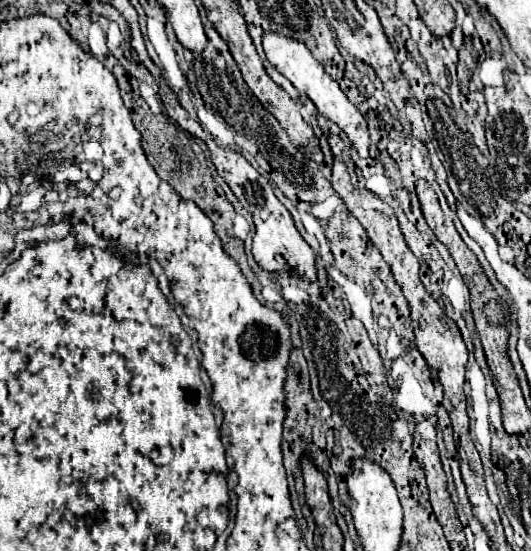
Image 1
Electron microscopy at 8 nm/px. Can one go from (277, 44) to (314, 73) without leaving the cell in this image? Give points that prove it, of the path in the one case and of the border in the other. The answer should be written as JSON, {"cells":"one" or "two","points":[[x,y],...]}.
{"cells":"one","points":[[294,64]]}

